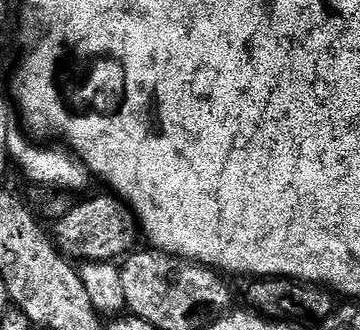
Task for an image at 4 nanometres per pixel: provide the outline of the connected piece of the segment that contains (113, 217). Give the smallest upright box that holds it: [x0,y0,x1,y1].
[54,193,138,263]

